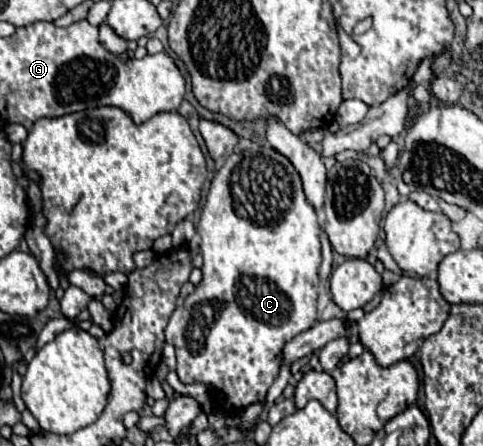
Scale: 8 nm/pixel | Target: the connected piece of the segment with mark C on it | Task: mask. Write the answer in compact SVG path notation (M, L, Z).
M253 147L253 149L247 149L247 151L231 153L225 159L223 167L215 173L215 177L211 181L211 189L209 189L207 201L203 205L203 213L201 213L201 219L199 219L199 225L197 225L197 233L201 235L201 255L203 255L203 267L201 269L203 269L203 279L195 287L195 291L185 299L185 303L171 313L169 323L165 327L165 341L175 347L175 353L177 353L177 375L179 375L179 379L183 383L205 383L205 385L209 385L209 389L215 391L215 395L219 397L219 409L221 411L239 413L251 403L265 401L267 389L271 387L271 383L279 375L281 347L289 339L299 335L301 331L307 331L309 327L313 327L313 323L317 319L317 285L319 285L319 275L317 273L319 273L319 265L321 265L317 213L311 207L311 203L307 201L307 197L303 193L303 187L301 187L301 177L295 171L295 167L289 163L289 159L283 157L277 151L275 151L275 159L271 159L271 157L263 155L261 147Z

